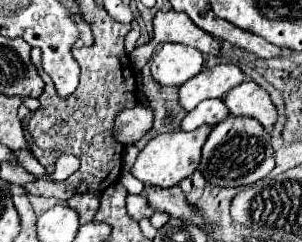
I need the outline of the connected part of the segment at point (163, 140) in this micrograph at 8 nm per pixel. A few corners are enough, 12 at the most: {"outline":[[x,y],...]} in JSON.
{"outline":[[211,126],[167,132],[137,156],[131,174],[171,188],[191,176]]}

